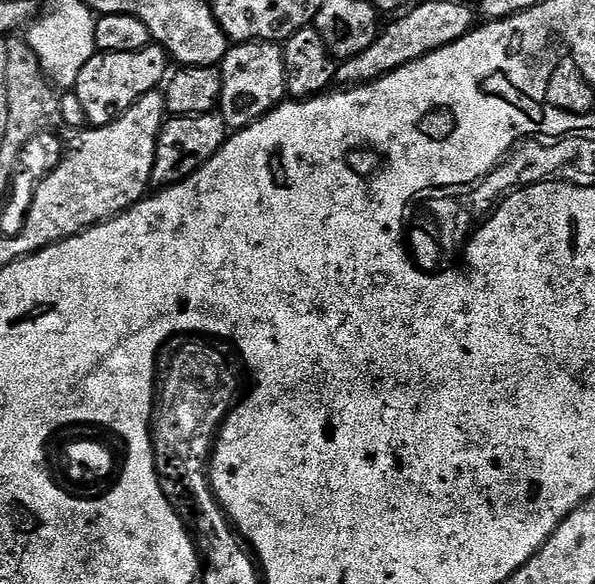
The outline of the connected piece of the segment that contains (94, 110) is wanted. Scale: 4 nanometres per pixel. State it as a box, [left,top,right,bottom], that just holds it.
[74,45,170,127]

